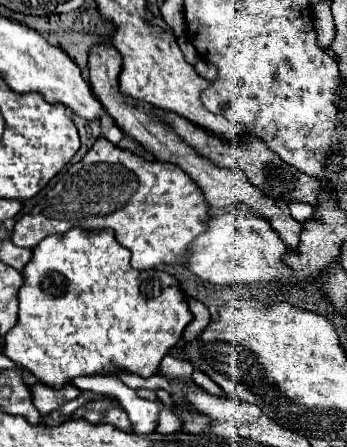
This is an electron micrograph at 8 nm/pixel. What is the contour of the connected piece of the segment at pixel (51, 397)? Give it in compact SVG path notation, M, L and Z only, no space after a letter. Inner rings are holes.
M40 381L30 387L30 393L32 393L34 407L42 415L52 413L54 409L62 407L64 403L68 403L80 395L80 391L76 387L72 387L70 383L68 383L68 387L62 387L60 391L52 391L52 387L44 387L44 383L40 383Z

